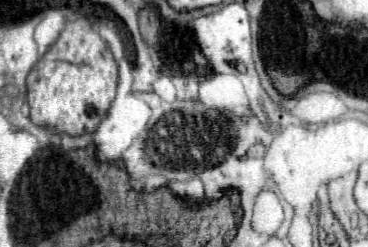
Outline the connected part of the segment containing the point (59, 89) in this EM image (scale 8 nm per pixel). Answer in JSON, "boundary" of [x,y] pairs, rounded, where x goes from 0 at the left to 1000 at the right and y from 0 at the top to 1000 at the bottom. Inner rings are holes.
{"boundary":[[[201,65],[185,81],[152,178],[76,300],[82,486],[98,510],[152,526],[163,551],[223,551],[255,534],[315,389],[315,340],[321,267],[299,186],[272,138],[261,138],[239,73]]]}

